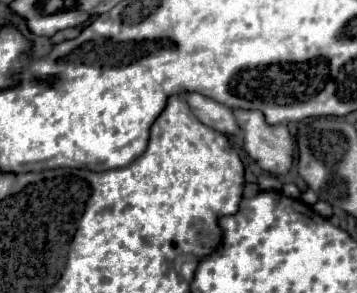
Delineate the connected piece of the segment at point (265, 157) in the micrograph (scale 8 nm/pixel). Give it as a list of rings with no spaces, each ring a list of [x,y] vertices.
[[[236,110],[238,124],[244,132],[246,152],[270,174],[288,174],[294,162],[294,140],[284,124],[268,126],[260,112]]]

